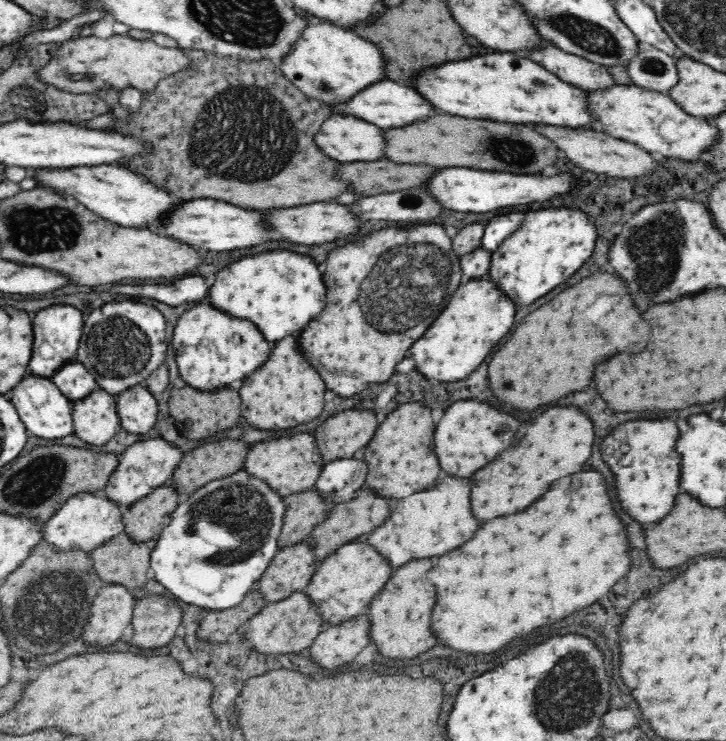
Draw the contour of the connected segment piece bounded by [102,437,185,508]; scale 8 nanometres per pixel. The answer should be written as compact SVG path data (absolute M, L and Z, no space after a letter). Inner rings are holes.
M161 437L143 441L134 438L129 447L119 454L118 466L111 474L102 493L109 500L128 508L134 502L148 496L153 490L168 484L184 455L185 453L179 446Z

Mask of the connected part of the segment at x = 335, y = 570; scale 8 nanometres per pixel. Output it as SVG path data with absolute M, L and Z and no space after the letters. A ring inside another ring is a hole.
M359 538L339 546L324 560L319 561L316 572L304 592L319 608L325 624L340 624L358 614L364 614L368 604L384 588L390 576L390 562L370 544L360 542Z

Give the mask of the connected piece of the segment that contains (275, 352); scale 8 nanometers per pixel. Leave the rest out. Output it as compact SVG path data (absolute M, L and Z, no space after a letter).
M288 336L282 342L276 342L268 360L260 370L256 370L250 378L243 380L241 397L241 414L254 428L274 430L290 428L320 416L324 408L326 384L320 374L312 366L298 366L306 360L298 348L296 338Z

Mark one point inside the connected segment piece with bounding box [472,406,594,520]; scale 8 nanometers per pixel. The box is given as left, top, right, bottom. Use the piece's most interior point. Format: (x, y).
(524, 473)

